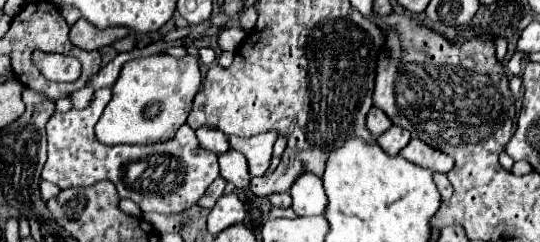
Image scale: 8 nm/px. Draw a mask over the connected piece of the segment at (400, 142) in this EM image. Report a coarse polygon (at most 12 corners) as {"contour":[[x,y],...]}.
{"contour":[[392,125],[378,137],[388,155],[398,155],[410,139],[410,133]]}

